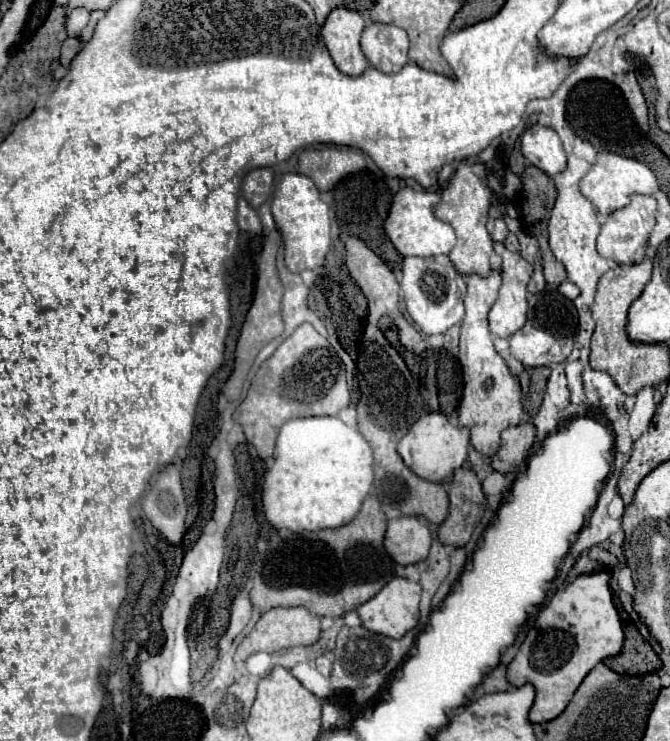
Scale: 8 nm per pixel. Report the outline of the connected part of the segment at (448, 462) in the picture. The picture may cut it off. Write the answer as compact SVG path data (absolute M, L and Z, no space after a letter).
M441 412L421 416L397 446L401 458L417 476L439 484L449 484L453 480L453 472L465 462L467 450L469 450L469 430L451 426L447 416Z

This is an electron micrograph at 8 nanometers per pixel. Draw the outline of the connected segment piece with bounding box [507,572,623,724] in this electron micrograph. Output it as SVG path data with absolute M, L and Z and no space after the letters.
M583 574L577 576L565 590L557 592L549 606L541 610L533 640L525 640L517 656L507 666L507 680L513 686L533 684L535 704L529 712L533 724L543 724L557 718L573 698L575 690L589 674L589 670L607 656L615 656L621 650L621 622L613 604L609 588L609 574Z

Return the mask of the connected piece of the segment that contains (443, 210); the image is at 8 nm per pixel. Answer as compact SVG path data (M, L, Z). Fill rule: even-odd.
M461 162L457 166L457 172L453 174L453 178L449 180L449 184L443 190L439 190L439 194L441 194L441 204L437 206L435 216L441 222L447 222L449 226L453 226L453 230L457 234L457 244L449 252L449 260L455 264L455 268L463 276L469 276L469 274L487 276L491 272L489 258L493 254L493 244L491 244L491 236L485 230L487 210L491 204L491 190L487 186L485 166L479 162L475 162L475 164Z

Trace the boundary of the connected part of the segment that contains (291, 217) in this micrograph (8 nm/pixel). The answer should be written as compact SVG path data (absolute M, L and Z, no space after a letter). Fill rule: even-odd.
M285 174L277 184L275 198L271 204L275 224L281 232L285 244L285 264L291 272L315 270L323 266L325 256L331 246L329 236L329 206L321 202L319 190L315 188L313 180L303 174Z

